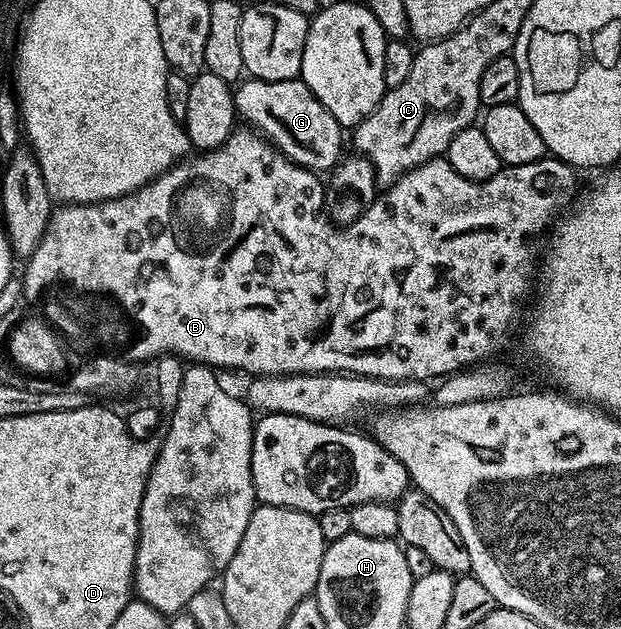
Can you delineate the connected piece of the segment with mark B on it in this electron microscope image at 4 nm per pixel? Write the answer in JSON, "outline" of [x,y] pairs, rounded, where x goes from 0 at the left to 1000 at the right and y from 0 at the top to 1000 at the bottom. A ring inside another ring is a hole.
{"outline":[[[383,202],[354,234],[319,240],[288,254],[250,288],[240,288],[222,305],[208,307],[205,313],[158,320],[153,326],[95,324],[82,337],[81,353],[64,386],[40,417],[42,436],[34,436],[32,440],[35,464],[43,474],[60,475],[74,447],[97,447],[137,466],[169,466],[201,491],[217,491],[222,510],[229,510],[229,523],[235,523],[229,548],[216,555],[216,561],[222,561],[222,577],[242,577],[264,561],[277,561],[306,577],[349,583],[353,588],[391,587],[401,596],[556,593],[578,599],[609,599],[615,606],[686,609],[691,607],[691,599],[710,603],[739,587],[755,587],[800,563],[795,560],[813,545],[815,534],[839,507],[847,471],[852,466],[855,471],[863,423],[870,415],[866,375],[879,362],[881,369],[894,347],[919,324],[926,312],[924,299],[931,294],[929,280],[932,277],[924,264],[881,246],[857,259],[810,262],[799,272],[799,278],[783,288],[762,288],[747,285],[747,278],[741,278],[741,272],[734,272],[725,256],[697,250],[657,272],[643,288],[620,296],[570,353],[546,361],[522,342],[522,294],[517,286],[512,289],[514,277],[507,270],[465,256],[420,211],[401,202]]]}

